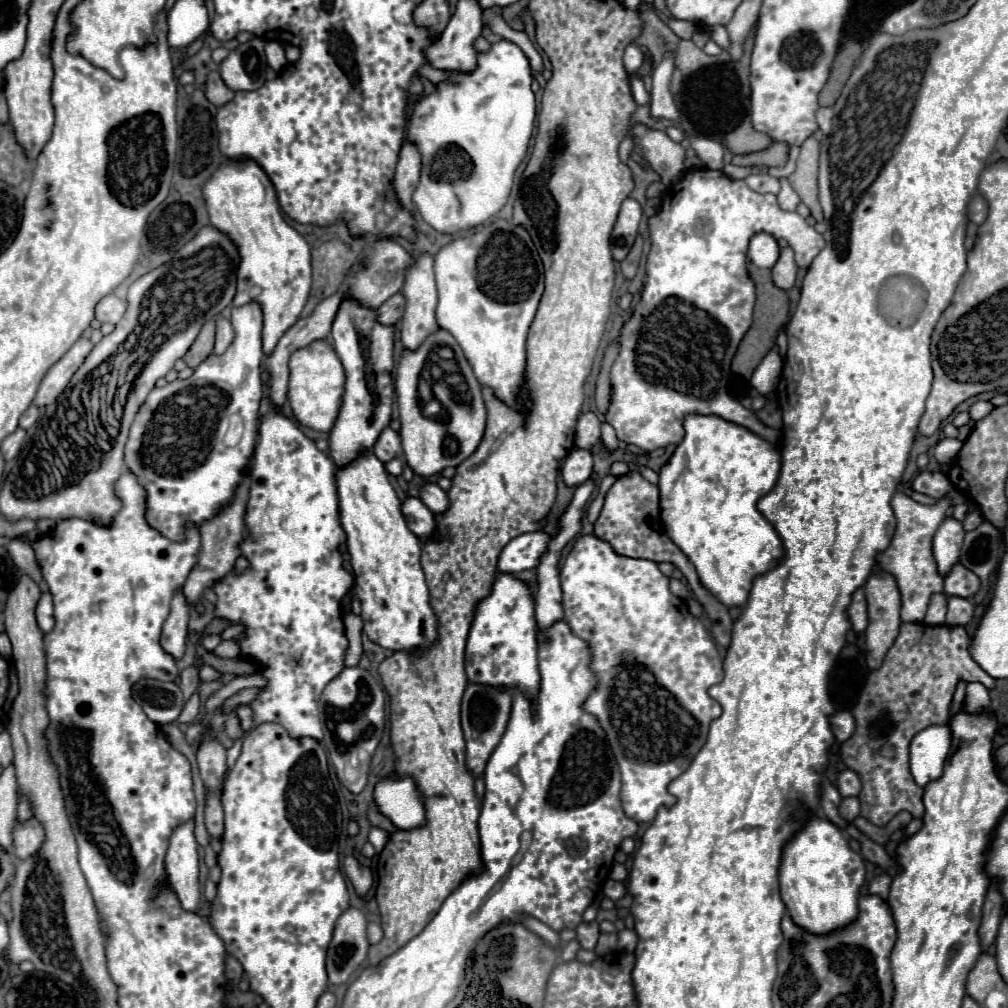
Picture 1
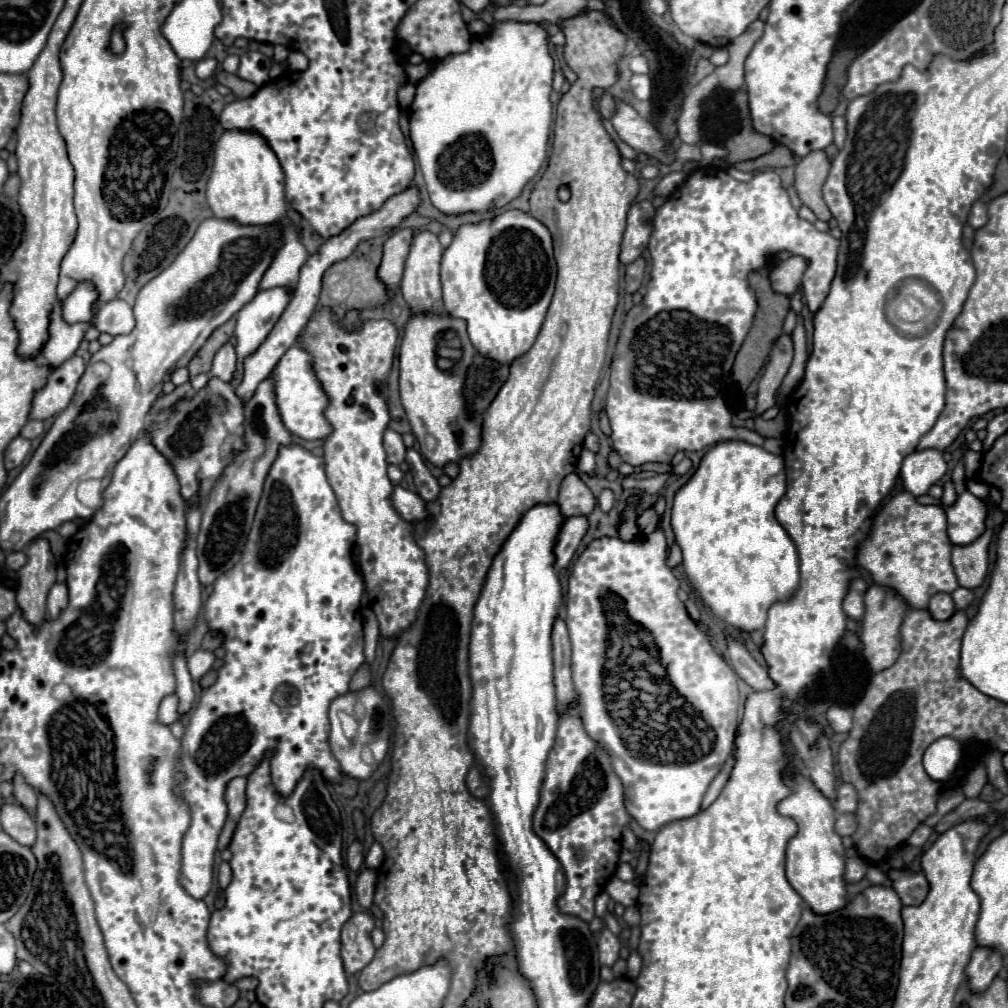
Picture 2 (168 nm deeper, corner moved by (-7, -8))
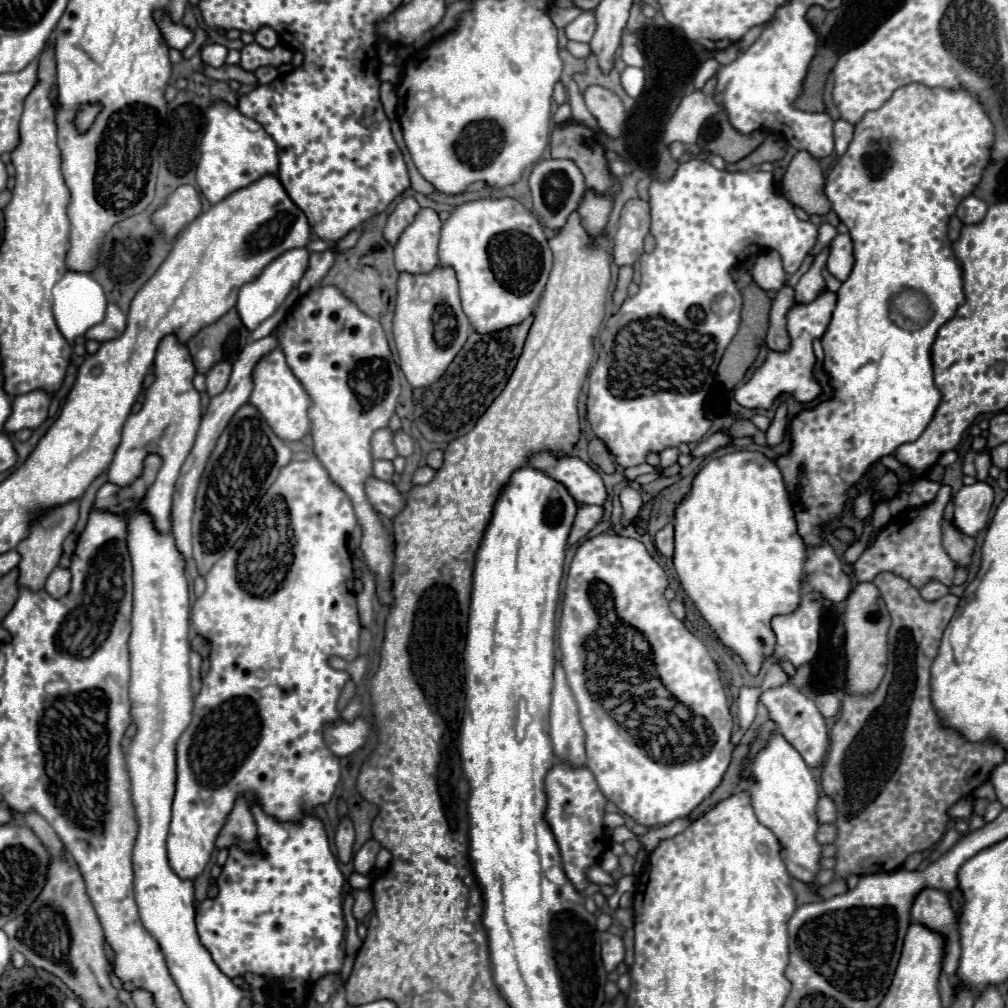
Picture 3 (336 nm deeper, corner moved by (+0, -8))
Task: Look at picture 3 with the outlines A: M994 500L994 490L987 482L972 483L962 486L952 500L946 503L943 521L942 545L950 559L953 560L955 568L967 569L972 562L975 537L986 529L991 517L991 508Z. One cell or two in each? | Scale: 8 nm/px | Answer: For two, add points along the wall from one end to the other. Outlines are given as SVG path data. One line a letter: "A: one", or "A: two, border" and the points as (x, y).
A: two, border (952, 500), (951, 523), (963, 533), (974, 537)

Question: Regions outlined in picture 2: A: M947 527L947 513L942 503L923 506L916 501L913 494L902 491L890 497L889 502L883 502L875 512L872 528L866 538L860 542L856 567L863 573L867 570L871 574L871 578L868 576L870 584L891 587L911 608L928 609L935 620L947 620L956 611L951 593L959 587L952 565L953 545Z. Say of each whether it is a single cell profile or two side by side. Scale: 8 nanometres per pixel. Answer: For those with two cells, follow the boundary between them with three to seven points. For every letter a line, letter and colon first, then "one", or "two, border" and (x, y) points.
A: two, border (950, 593), (937, 591), (928, 600), (928, 608)

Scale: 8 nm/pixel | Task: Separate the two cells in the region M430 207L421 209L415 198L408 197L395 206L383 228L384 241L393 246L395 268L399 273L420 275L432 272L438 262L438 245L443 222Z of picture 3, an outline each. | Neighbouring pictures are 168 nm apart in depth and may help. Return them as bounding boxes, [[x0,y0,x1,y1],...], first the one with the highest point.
[[383,198,421,247],[393,207,443,274]]

